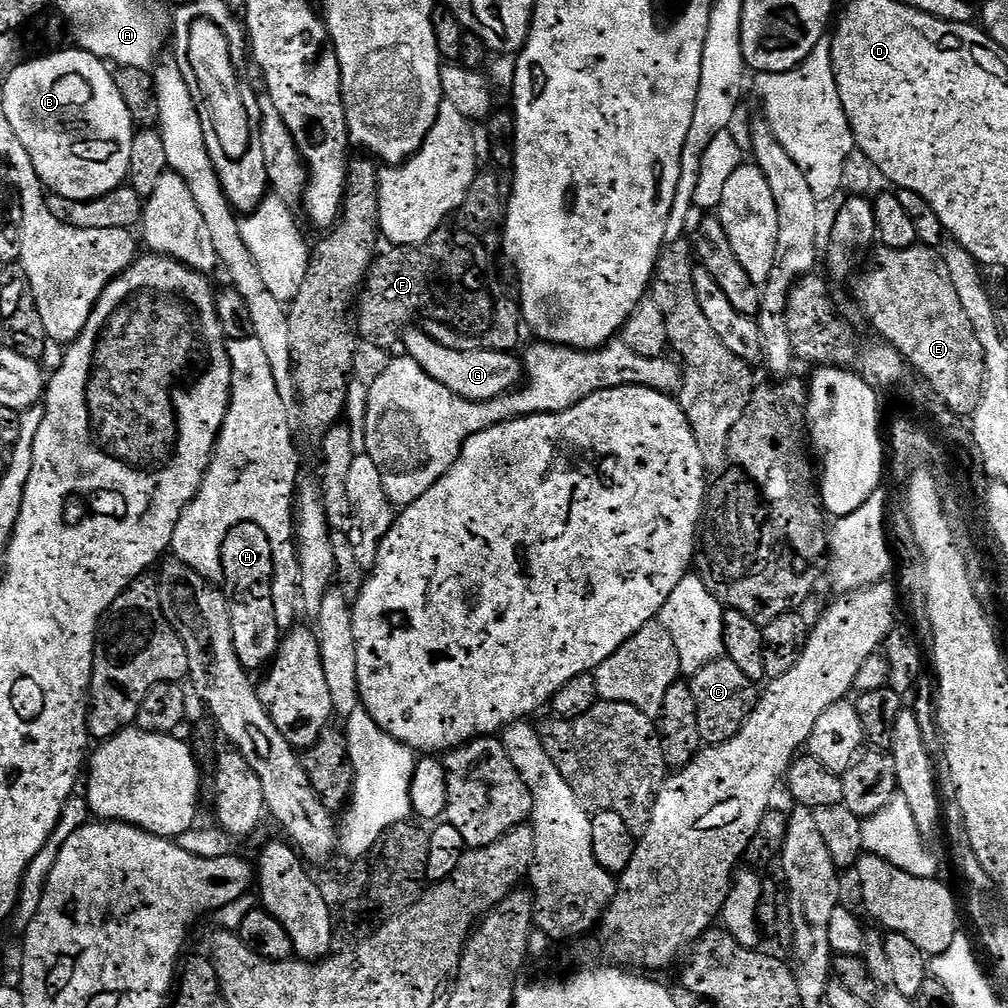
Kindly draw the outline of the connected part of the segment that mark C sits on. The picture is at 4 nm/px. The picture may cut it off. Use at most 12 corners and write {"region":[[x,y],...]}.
{"region":[[727,658],[690,677],[705,745],[734,738],[757,681]]}

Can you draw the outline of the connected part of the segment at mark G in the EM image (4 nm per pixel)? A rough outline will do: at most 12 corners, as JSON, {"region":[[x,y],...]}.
{"region":[[409,327],[403,351],[467,400],[513,391],[519,355],[450,349]]}

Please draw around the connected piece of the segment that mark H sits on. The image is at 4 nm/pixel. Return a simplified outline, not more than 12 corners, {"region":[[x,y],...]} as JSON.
{"region":[[266,530],[222,542],[238,662],[256,674],[282,639]]}

